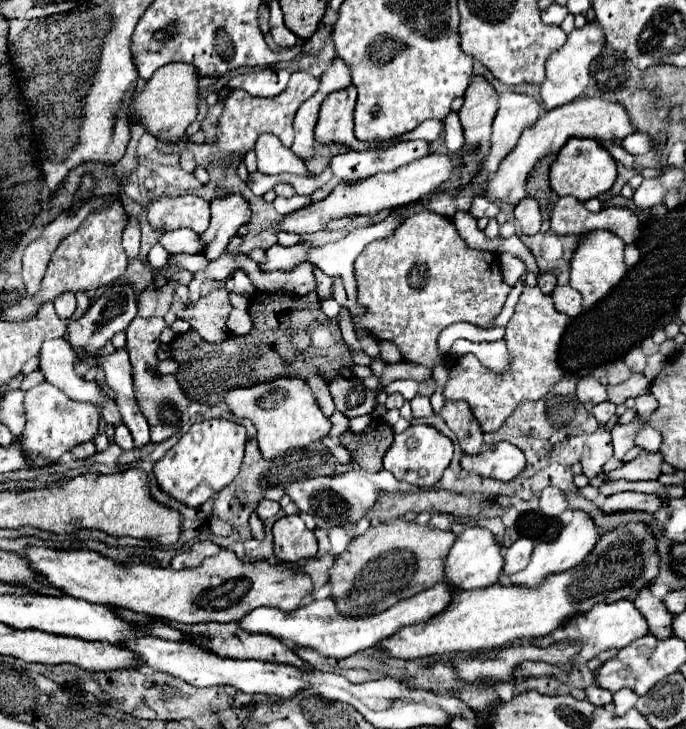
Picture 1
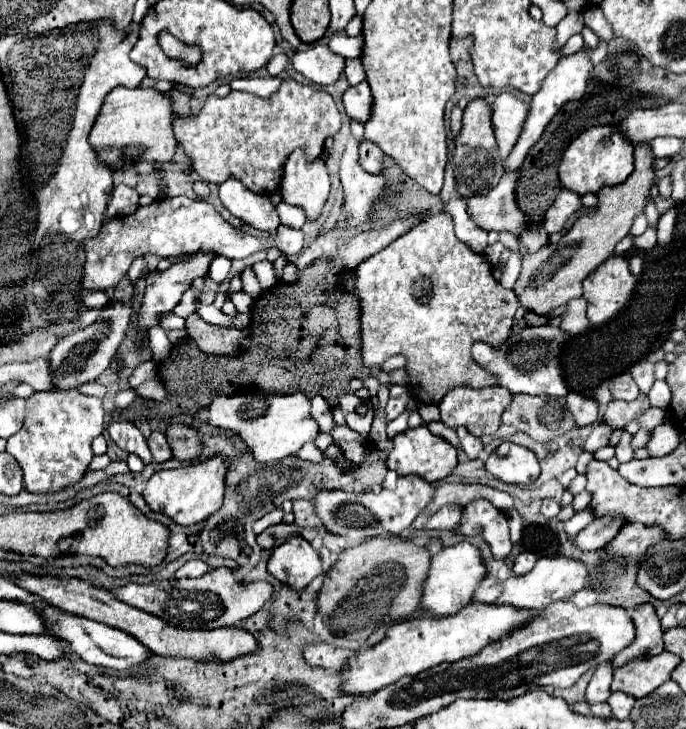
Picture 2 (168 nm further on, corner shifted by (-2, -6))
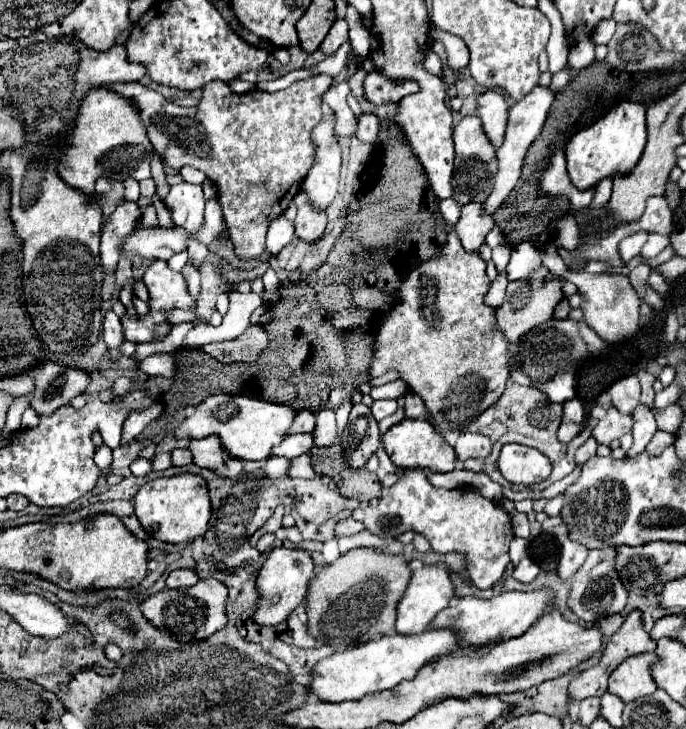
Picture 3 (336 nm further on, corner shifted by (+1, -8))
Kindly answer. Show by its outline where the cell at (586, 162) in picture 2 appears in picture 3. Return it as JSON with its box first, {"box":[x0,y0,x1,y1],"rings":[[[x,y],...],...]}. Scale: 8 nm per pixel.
{"box":[566,102,646,190],"rings":[[[622,102],[590,128],[574,134],[566,146],[568,176],[578,190],[594,188],[604,178],[628,174],[640,160],[646,144],[646,108],[638,102]]]}

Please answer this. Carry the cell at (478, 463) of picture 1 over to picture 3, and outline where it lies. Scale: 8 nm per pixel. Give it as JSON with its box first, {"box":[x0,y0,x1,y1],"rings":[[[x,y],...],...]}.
{"box":[498,444,550,484],"rings":[[[504,444],[498,458],[498,470],[512,484],[538,484],[550,474],[550,460],[536,448],[522,444]]]}

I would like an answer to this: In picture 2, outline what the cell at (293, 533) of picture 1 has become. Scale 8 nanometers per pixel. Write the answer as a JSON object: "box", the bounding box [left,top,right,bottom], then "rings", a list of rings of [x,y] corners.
{"box":[267,536,323,592],"rings":[[[293,536],[285,544],[277,546],[269,558],[267,570],[281,584],[297,592],[305,590],[311,580],[323,572],[317,552],[301,536]]]}

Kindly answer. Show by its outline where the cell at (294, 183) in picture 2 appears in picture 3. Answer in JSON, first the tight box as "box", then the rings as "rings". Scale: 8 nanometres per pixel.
{"box":[292,190,326,242],"rings":[[[300,190],[294,200],[292,200],[298,208],[294,226],[296,226],[296,236],[306,240],[306,242],[314,242],[322,236],[324,228],[326,228],[326,212],[314,208],[314,204],[310,204],[308,196],[304,190]]]}

